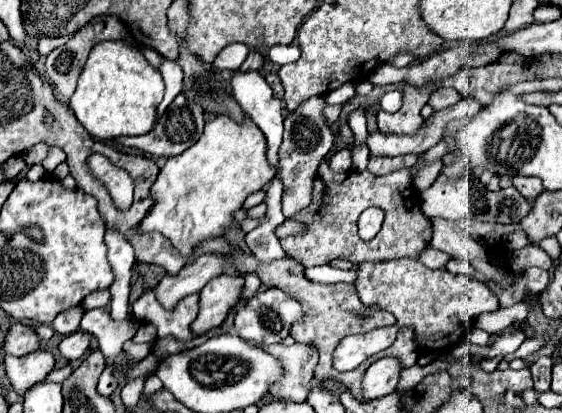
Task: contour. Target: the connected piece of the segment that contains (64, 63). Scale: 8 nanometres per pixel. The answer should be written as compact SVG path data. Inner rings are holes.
M107 17L105 23L97 25L87 25L81 31L73 35L73 39L57 49L53 49L47 55L45 69L57 91L61 93L63 99L69 99L75 91L77 77L87 61L87 55L91 47L99 41L107 39L125 39L131 41L129 33L125 33L125 25L119 17Z

